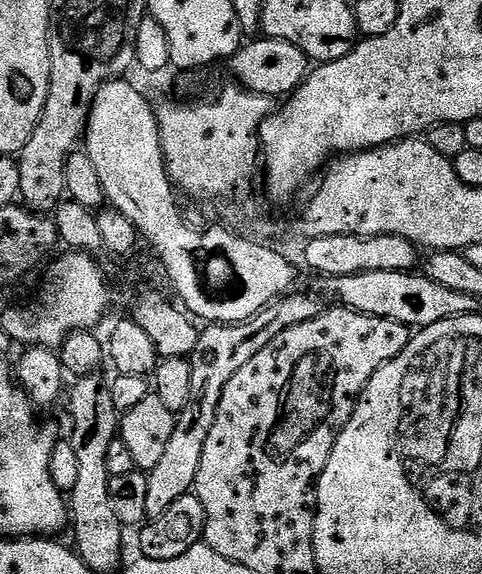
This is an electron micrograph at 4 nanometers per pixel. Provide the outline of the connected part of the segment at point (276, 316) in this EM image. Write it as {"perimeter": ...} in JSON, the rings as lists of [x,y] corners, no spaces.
{"perimeter":[[[296,295],[280,297],[245,324],[208,324],[201,331],[190,357],[194,366],[190,402],[186,402],[186,410],[179,412],[176,417],[174,438],[170,438],[163,458],[152,472],[147,473],[146,514],[149,518],[170,510],[170,506],[174,506],[178,498],[189,495],[195,489],[202,450],[206,447],[206,438],[210,438],[214,414],[218,410],[222,390],[226,390],[226,382],[230,382],[230,378],[234,378],[234,374],[238,374],[238,370],[242,370],[242,366],[246,366],[246,362],[250,362],[250,358],[254,358],[254,354],[262,350],[262,346],[278,338],[282,330],[290,330],[290,326],[298,326],[320,315],[322,305],[314,297]]]}

